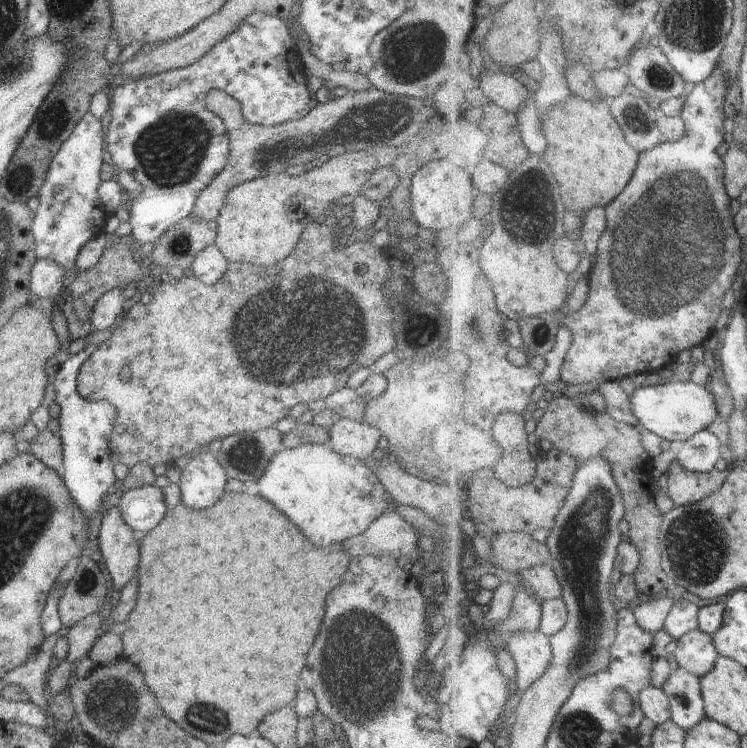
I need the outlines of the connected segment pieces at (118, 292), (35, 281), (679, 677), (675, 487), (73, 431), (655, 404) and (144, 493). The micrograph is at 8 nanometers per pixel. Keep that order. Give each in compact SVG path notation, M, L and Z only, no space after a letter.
M114 288L98 298L90 316L90 326L94 331L104 331L117 323L124 314L125 300L121 288Z
M37 258L31 269L30 295L34 298L50 298L55 301L63 290L66 271L50 259Z
M680 667L666 681L663 689L673 709L673 721L686 731L694 730L707 717L702 680Z
M675 461L668 470L668 492L676 506L694 506L720 492L731 474L730 469L718 466L708 473L698 473Z
M86 344L84 349L76 355L61 356L55 365L56 380L53 383L56 387L55 403L62 409L60 410L60 418L58 418L60 426L58 426L57 433L63 449L63 470L60 476L68 488L70 496L74 498L76 506L86 516L88 532L90 531L92 514L96 514L100 510L102 497L110 486L116 484L117 480L113 472L113 464L109 459L112 452L108 446L114 418L116 418L116 410L112 404L108 404L104 400L92 402L92 400L82 398L77 390L80 368L96 348L97 346L94 344Z
M674 379L663 386L638 386L630 394L630 404L632 404L631 412L640 421L642 428L676 443L677 446L708 429L710 424L720 417L718 400L709 384L702 386L691 380L681 382Z
M142 486L134 490L125 490L118 506L122 519L138 537L156 527L167 514L162 489Z

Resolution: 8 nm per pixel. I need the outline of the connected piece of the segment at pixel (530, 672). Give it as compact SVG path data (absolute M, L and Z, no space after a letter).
M542 630L518 632L509 642L510 652L518 666L518 692L524 691L539 681L550 669L553 662L551 637Z

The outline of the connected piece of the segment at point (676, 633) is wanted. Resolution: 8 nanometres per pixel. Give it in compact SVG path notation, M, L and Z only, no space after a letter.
M679 599L670 614L665 630L673 637L674 642L690 632L700 629L699 616L701 608L690 600Z

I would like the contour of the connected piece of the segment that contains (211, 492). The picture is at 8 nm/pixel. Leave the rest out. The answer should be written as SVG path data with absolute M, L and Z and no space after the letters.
M198 454L182 469L178 482L181 503L187 508L208 508L224 494L227 475L220 462L210 454Z

